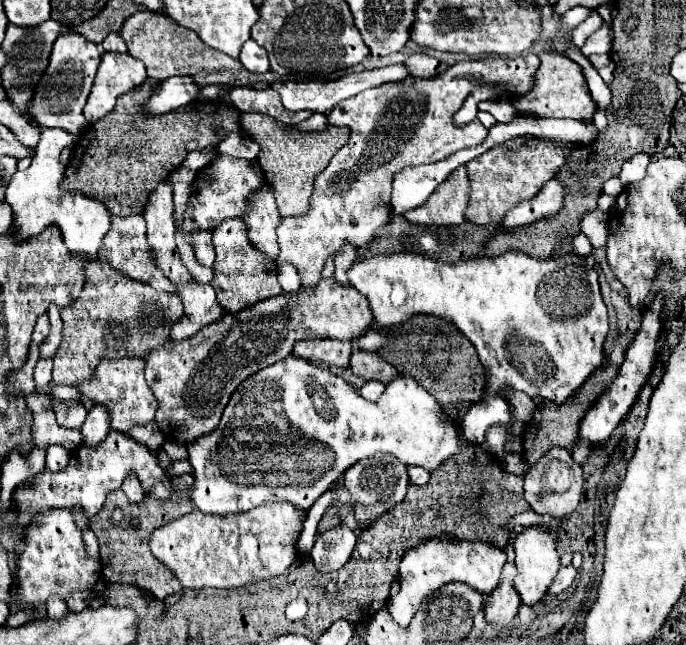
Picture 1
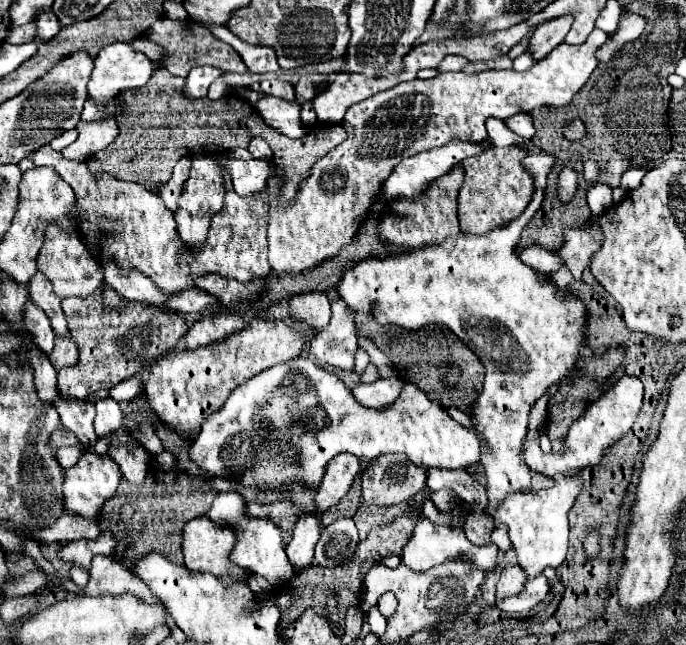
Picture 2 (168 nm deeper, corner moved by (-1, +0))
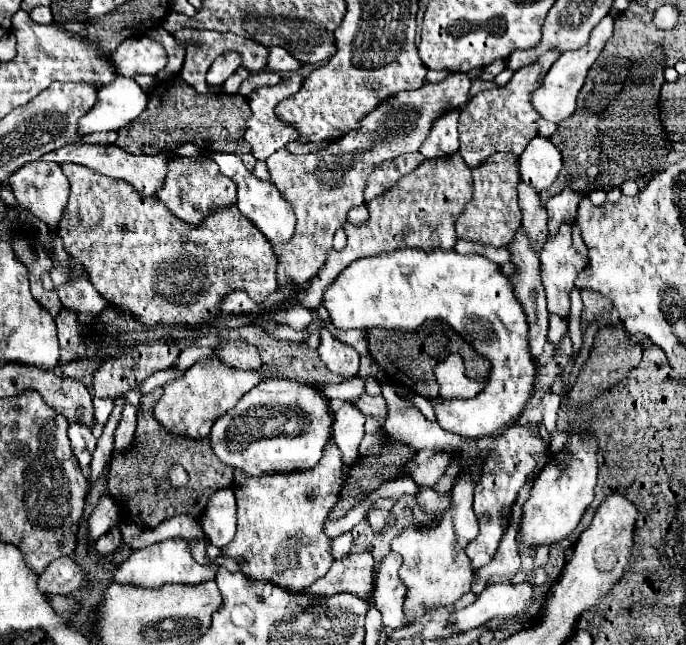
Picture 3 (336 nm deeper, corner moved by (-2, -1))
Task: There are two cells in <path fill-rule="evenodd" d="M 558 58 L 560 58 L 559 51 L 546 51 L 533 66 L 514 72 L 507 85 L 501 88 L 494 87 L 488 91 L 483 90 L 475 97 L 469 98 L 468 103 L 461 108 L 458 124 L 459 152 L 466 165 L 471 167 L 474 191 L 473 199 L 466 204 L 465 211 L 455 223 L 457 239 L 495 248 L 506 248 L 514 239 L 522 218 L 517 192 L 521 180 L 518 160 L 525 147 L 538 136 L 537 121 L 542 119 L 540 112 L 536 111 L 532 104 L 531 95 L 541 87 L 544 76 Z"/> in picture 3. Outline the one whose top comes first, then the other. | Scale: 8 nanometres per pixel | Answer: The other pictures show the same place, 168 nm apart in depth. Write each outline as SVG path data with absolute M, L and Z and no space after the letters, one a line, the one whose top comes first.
M546 51L533 66L514 72L504 87L483 90L469 98L468 103L461 108L458 124L459 152L468 167L476 168L490 155L500 152L512 154L519 160L525 147L538 136L537 121L542 119L532 104L531 95L541 87L544 76L558 58L559 51Z
M512 154L490 155L476 168L473 175L473 199L455 223L457 239L477 242L495 248L506 248L521 226L522 212L519 206L517 186L520 183L518 160Z

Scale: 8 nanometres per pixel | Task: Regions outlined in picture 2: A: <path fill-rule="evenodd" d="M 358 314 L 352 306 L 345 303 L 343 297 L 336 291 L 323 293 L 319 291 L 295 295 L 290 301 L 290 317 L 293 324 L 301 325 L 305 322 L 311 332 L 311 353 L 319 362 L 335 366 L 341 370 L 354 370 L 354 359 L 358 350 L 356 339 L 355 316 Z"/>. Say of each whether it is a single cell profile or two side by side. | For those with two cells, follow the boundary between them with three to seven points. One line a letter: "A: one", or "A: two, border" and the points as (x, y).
A: two, border (329, 294), (330, 318), (328, 324), (322, 329), (313, 332)

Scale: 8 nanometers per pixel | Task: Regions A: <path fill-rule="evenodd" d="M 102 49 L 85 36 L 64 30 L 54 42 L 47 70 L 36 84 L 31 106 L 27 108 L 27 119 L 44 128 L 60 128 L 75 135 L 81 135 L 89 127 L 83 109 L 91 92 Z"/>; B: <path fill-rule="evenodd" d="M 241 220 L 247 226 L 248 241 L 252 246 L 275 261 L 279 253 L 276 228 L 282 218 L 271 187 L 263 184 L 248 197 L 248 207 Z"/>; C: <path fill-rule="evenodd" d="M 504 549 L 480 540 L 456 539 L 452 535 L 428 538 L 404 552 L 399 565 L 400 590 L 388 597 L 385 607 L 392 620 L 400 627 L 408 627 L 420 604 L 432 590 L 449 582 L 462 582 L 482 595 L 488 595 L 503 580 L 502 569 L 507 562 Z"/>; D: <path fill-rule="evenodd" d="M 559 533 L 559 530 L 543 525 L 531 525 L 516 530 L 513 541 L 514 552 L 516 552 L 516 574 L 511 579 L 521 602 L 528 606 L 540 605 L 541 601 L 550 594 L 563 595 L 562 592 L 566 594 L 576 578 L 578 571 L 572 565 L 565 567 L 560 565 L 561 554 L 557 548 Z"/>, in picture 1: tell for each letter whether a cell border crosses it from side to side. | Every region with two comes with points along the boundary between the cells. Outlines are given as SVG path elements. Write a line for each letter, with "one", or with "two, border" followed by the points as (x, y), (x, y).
A: one
B: one
C: one
D: two, border (560, 566), (547, 588), (546, 593), (548, 595)

